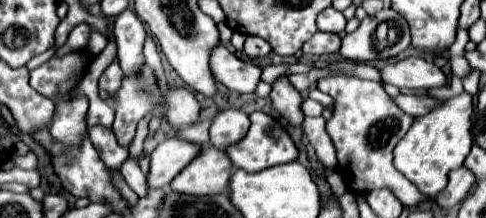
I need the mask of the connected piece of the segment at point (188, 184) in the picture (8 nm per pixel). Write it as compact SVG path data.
M201 145L197 157L171 181L171 189L187 195L225 193L229 175L231 161L227 155L213 145Z

